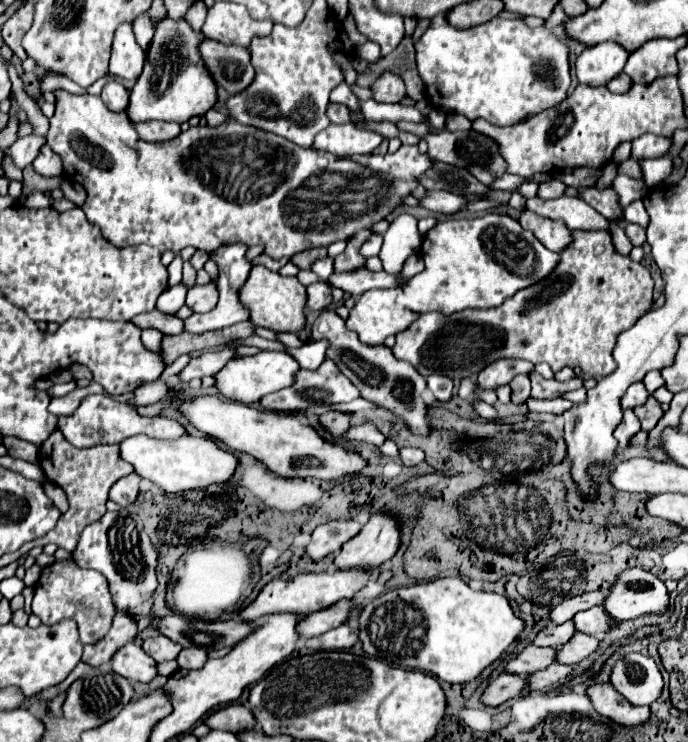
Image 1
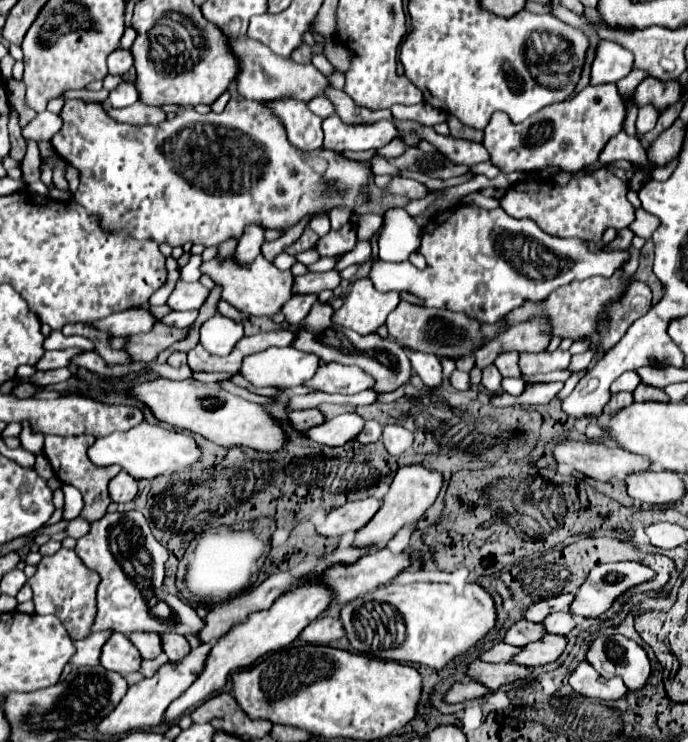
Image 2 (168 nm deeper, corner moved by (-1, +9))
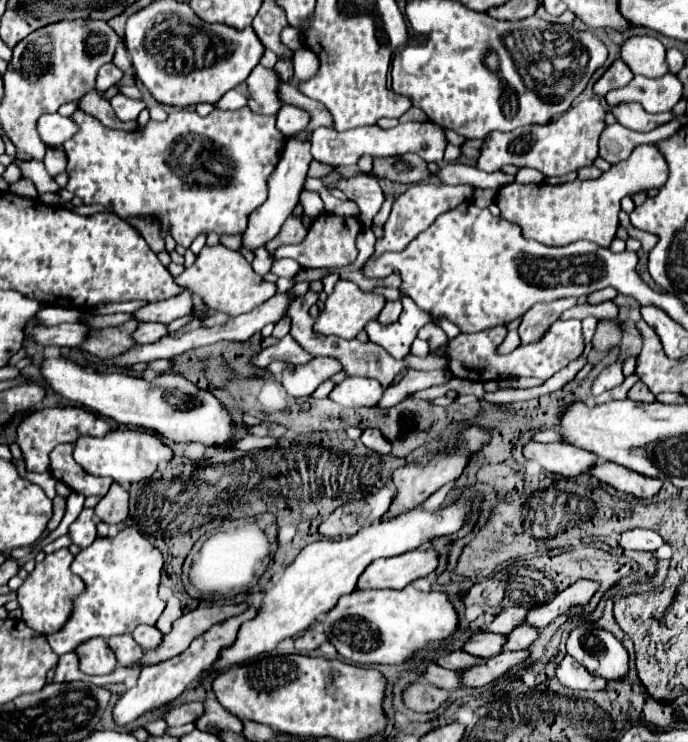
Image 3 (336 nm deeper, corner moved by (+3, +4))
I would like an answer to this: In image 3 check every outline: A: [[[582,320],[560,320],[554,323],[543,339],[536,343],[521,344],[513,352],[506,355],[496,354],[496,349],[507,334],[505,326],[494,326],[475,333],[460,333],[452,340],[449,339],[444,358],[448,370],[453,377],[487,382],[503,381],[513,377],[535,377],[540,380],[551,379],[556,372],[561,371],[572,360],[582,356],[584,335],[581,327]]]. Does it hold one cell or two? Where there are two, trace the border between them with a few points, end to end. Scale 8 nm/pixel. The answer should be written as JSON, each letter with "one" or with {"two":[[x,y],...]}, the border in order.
{"A":"one"}

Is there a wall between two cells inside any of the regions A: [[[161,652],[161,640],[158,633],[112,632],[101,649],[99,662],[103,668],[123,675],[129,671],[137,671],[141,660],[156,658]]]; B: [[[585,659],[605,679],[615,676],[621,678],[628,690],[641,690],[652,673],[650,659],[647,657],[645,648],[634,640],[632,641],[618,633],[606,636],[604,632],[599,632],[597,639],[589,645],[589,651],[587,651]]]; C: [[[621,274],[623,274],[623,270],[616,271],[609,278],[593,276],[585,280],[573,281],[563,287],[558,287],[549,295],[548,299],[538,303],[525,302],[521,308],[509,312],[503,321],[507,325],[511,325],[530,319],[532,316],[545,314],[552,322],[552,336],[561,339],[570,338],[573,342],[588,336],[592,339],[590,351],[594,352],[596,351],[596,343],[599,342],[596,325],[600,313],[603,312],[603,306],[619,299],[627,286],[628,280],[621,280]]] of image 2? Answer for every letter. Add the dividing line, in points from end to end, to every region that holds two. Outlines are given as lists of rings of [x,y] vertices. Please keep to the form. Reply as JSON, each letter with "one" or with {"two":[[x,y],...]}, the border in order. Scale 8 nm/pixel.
{"A":{"two":[[126,634],[125,636],[138,651],[142,659]]},"B":"one","C":"one"}

